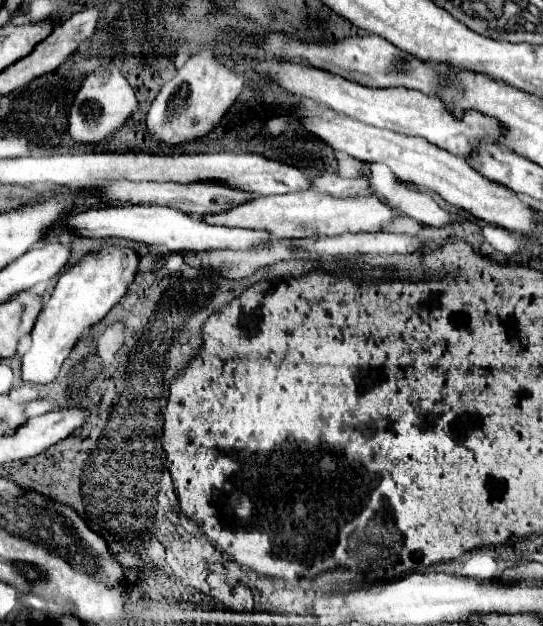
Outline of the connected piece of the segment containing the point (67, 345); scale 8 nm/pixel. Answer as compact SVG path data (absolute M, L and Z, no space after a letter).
M106 244L98 252L82 256L82 260L66 270L46 308L40 312L32 328L32 346L22 354L22 380L30 384L50 384L56 380L62 362L70 354L78 338L96 322L100 322L110 308L120 302L134 280L140 256L130 248Z

